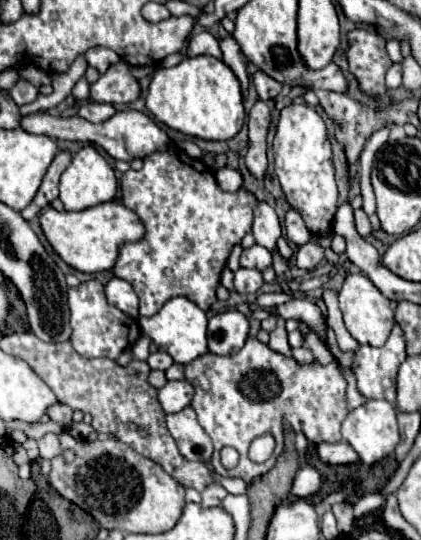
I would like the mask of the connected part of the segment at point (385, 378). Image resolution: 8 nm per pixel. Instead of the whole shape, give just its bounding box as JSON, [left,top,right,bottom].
[353,324,405,404]

